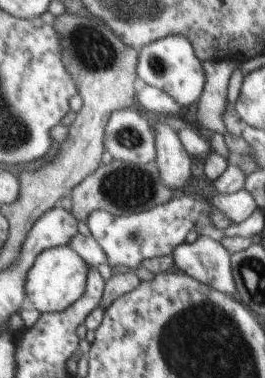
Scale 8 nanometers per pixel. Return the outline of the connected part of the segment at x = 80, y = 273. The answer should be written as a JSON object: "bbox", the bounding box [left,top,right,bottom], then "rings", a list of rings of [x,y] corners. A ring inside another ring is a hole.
{"bbox":[27,245,89,314],"rings":[[[68,245],[45,249],[27,273],[27,304],[34,306],[40,314],[60,313],[70,308],[86,291],[89,267]]]}

